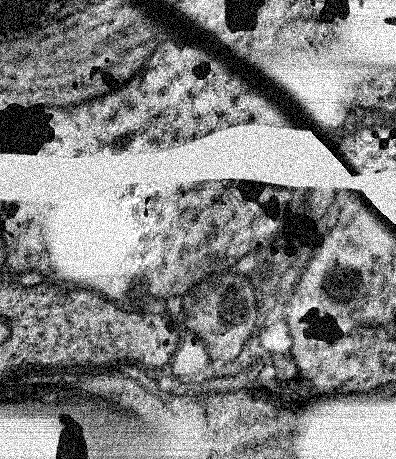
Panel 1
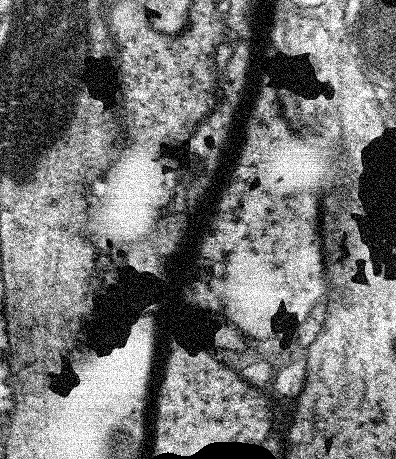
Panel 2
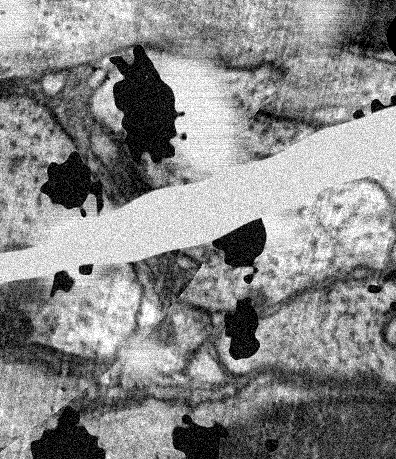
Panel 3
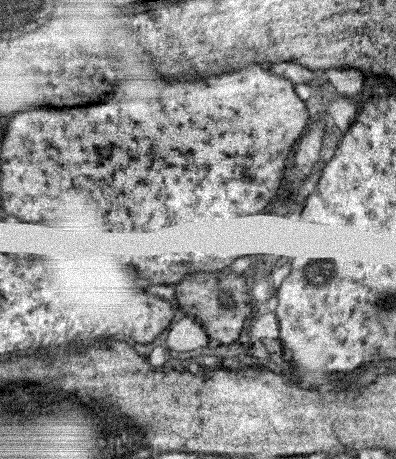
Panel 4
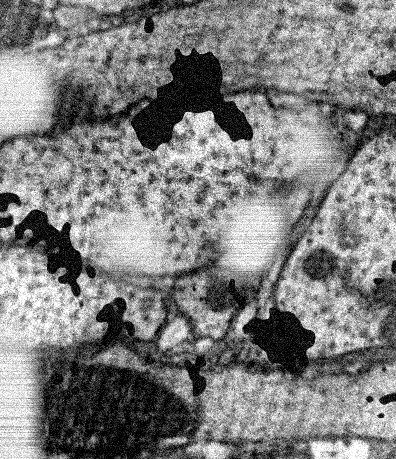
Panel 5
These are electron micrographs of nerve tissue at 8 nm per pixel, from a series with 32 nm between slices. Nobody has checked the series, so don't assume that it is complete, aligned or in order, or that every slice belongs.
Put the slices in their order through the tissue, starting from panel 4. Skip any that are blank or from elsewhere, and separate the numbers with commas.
4, 2, 1, 3, 5

